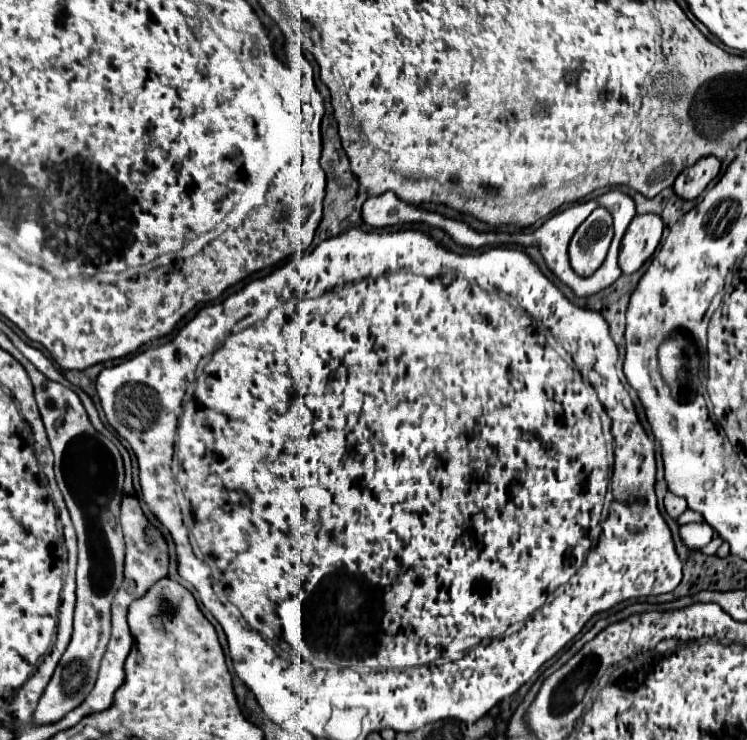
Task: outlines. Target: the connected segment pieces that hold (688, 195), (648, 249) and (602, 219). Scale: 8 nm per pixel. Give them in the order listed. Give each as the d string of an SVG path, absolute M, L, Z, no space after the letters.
M704 157L696 165L682 171L676 177L672 189L680 199L696 199L708 187L708 183L718 175L718 171L720 171L720 159Z
M636 215L620 245L620 269L622 273L634 273L646 259L652 257L662 237L662 219L658 215Z
M598 207L576 229L570 241L570 265L580 277L592 275L604 261L612 241L612 215L608 209Z

